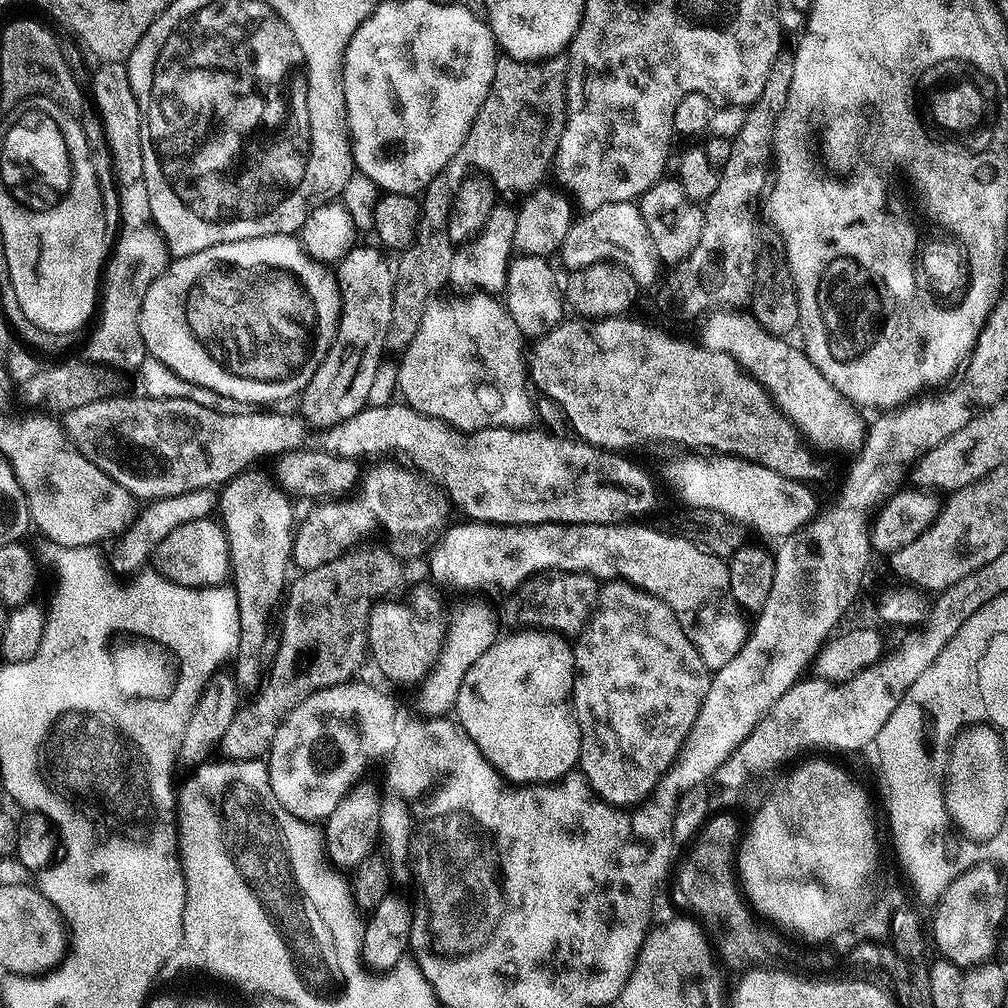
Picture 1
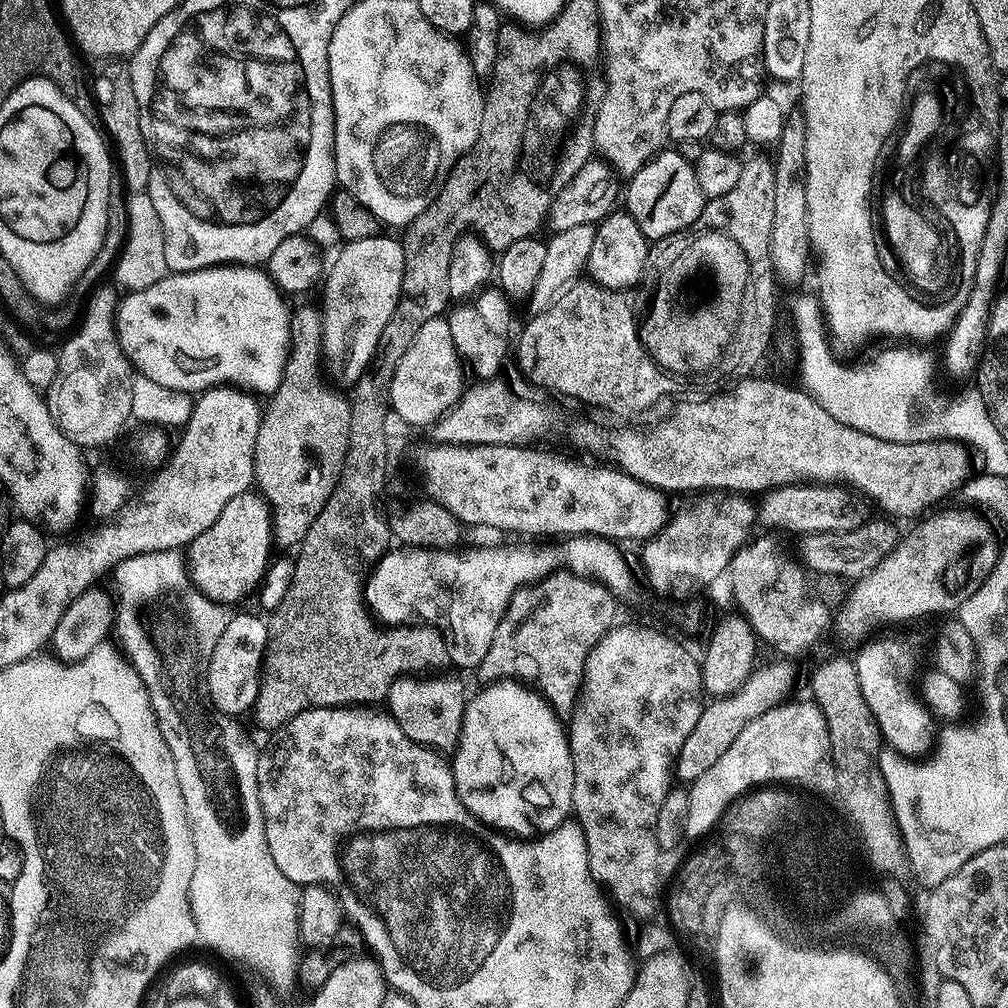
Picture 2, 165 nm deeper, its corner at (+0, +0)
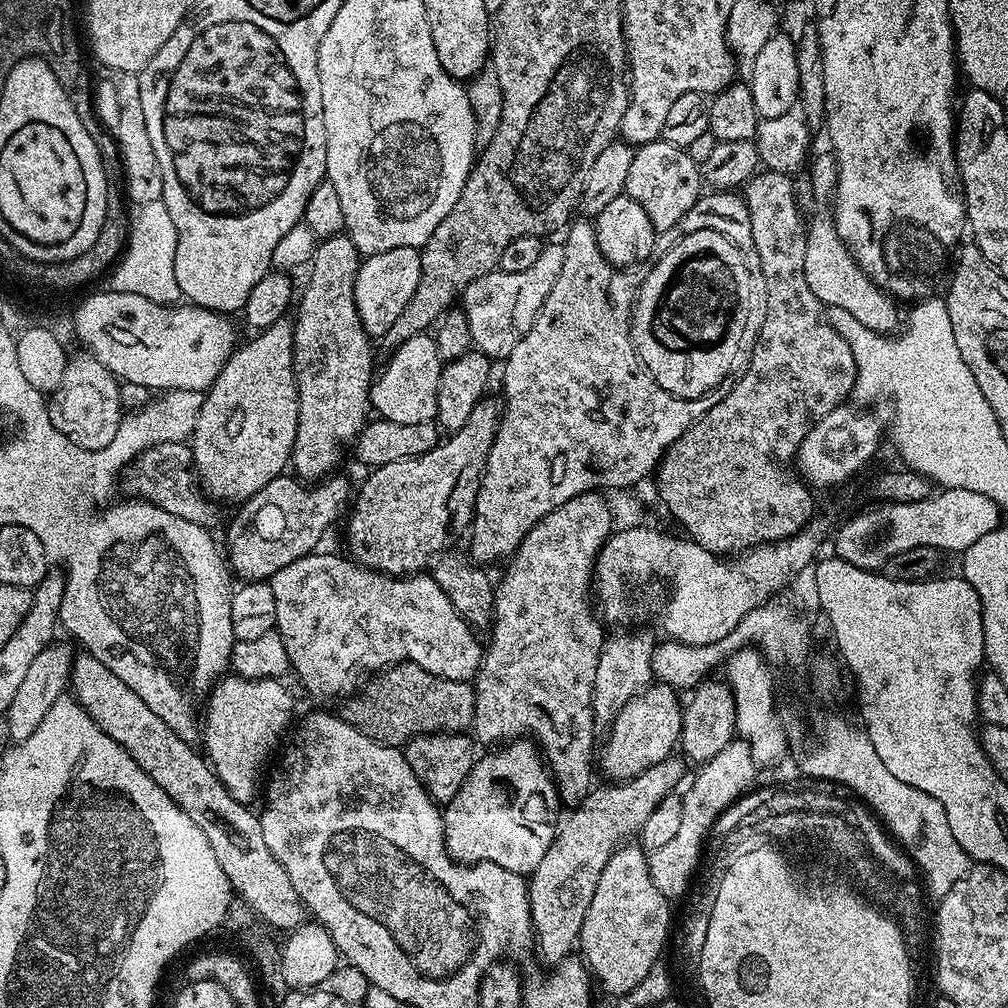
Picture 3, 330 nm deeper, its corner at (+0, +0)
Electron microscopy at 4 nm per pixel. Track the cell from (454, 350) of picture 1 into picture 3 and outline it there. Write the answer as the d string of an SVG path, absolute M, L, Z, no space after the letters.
M421 334L410 338L402 347L391 353L384 373L375 377L370 389L370 404L377 417L413 424L426 422L437 415L436 401L440 388L442 361L440 349L431 335Z

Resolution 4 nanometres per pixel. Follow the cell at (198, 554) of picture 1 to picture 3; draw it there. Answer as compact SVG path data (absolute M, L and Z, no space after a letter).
M281 474L274 477L269 484L262 486L258 494L243 501L236 512L236 517L228 524L228 550L226 546L226 564L233 573L236 572L244 582L254 580L267 581L282 566L290 566L303 556L313 555L321 547L320 539L324 531L340 516L340 508L348 504L348 480L341 474L333 474L323 482L305 487L295 475Z

